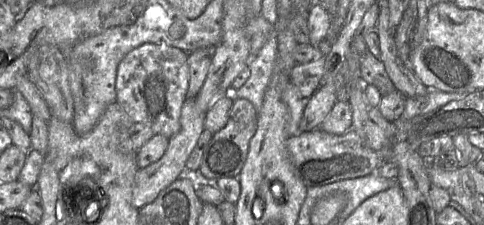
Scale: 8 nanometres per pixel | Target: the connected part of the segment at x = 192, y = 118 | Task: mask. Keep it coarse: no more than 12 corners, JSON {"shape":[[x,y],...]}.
{"shape":[[196,98],[181,108],[180,130],[163,156],[134,179],[140,209],[185,175],[186,161],[204,130]]}

